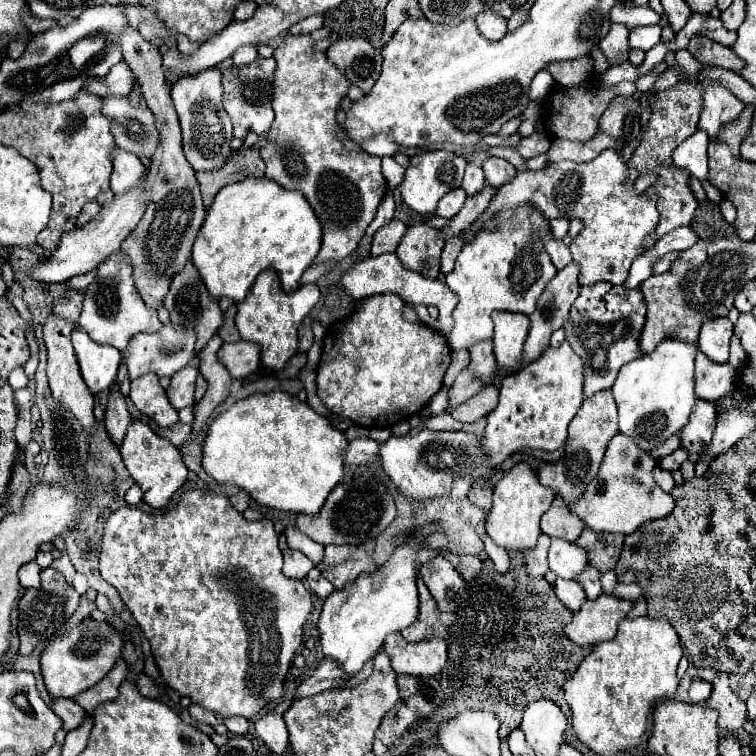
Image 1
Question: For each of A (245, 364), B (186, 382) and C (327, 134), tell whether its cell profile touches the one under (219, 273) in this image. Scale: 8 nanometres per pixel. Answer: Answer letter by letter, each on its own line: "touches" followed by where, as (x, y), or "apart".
A: apart
B: apart
C: touches (309, 205)

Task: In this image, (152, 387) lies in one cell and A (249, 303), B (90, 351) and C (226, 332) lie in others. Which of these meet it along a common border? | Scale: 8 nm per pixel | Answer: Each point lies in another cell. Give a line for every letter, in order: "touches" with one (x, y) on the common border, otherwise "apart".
A: apart
B: apart
C: apart

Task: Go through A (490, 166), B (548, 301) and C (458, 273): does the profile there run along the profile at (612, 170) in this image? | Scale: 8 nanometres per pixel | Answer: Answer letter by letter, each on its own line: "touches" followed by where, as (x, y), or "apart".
A: touches (509, 182)
B: touches (578, 273)
C: touches (515, 206)

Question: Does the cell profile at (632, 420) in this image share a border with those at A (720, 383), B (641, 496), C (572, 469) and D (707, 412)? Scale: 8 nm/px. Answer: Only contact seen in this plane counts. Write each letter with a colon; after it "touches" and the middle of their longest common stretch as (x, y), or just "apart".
A: touches (694, 377)
B: touches (634, 441)
C: touches (616, 409)
D: touches (690, 416)

